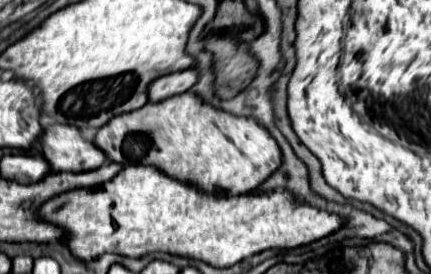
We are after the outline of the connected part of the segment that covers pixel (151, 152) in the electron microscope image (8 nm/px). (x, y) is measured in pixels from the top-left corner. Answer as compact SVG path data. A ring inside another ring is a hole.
M185 92L185 94L179 94L179 96L173 96L173 98L167 98L167 100L163 100L163 102L157 102L157 104L145 104L141 110L133 110L133 112L129 112L129 114L119 114L117 118L111 118L105 126L101 126L101 130L97 130L97 134L93 136L93 144L107 156L107 160L109 162L117 162L117 164L121 164L121 166L127 166L127 164L145 164L145 166L155 166L157 170L161 170L163 174L167 174L169 178L175 178L175 180L181 180L181 182L187 182L187 184L193 184L197 190L201 190L201 192L207 192L207 194L213 194L213 190L217 190L217 192L221 192L221 194L227 194L227 196L239 196L239 194L247 194L247 192L251 192L251 190L255 190L265 178L269 178L279 166L281 166L281 150L279 150L279 146L277 146L277 142L267 134L267 130L257 122L257 120L253 120L253 118L239 118L239 116L233 116L233 114L227 114L227 112L223 112L223 110L217 110L217 108L213 108L213 106L209 106L209 104L205 104L199 96L195 96L195 94L191 94L191 92ZM133 136L143 136L143 138L147 138L147 142L149 142L149 146L147 146L147 150L143 150L143 152L139 152L139 150L135 150L133 146L131 146L131 150L129 150L129 144L127 144L127 140L131 140Z

